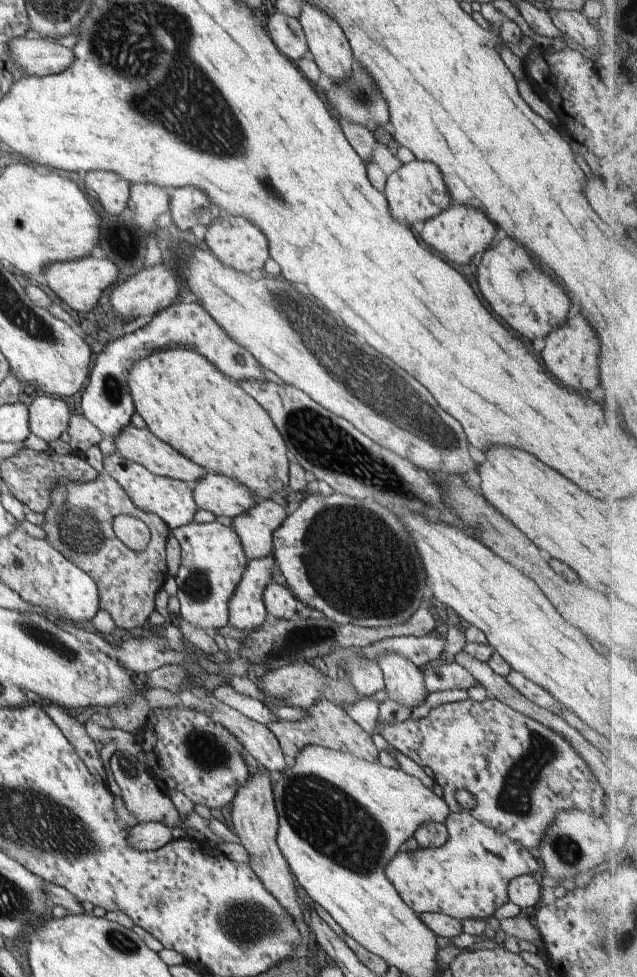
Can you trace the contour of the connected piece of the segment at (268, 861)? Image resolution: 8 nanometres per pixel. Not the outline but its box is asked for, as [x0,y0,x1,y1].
[230,768,305,928]

